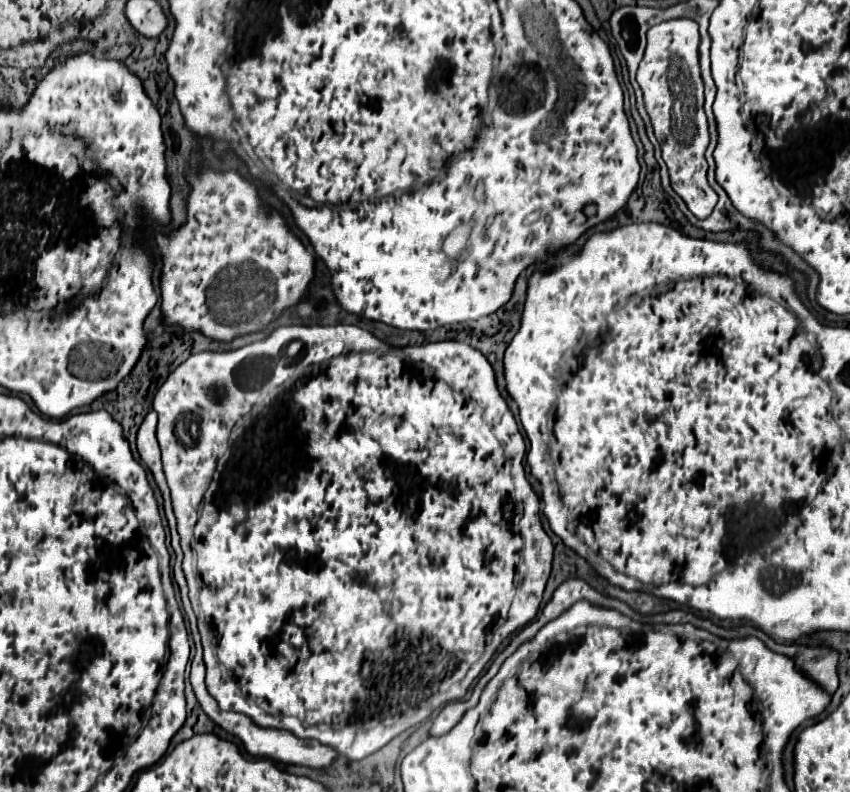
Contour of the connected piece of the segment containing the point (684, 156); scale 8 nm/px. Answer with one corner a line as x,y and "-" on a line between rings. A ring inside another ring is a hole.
676,18
652,26
636,80
642,88
644,106
660,142
674,192
696,218
708,218
718,198
706,180
708,164
704,152
708,146
708,124
704,114
704,84
698,66
698,24
690,18

